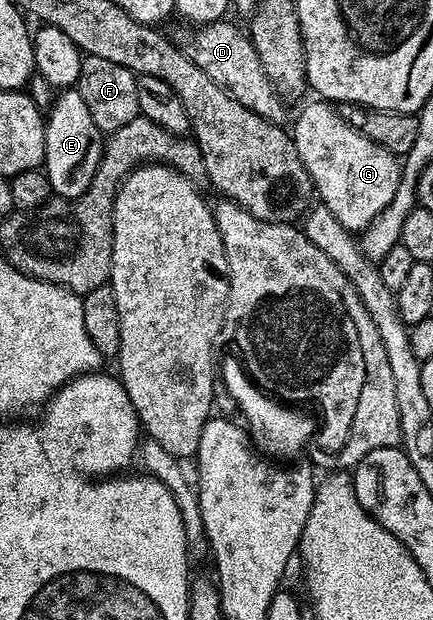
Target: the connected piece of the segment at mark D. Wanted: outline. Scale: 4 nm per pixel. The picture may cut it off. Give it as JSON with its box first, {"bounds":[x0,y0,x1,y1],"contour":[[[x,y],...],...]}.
{"bounds":[187,19,286,122],"contour":[[[229,19],[212,21],[209,25],[200,26],[193,37],[193,42],[187,45],[189,57],[219,87],[223,87],[236,101],[243,103],[247,111],[255,111],[267,121],[284,122],[286,102],[273,90],[272,83],[263,71],[263,63],[259,63],[259,55],[253,42],[244,32],[241,33],[229,22]]]}

